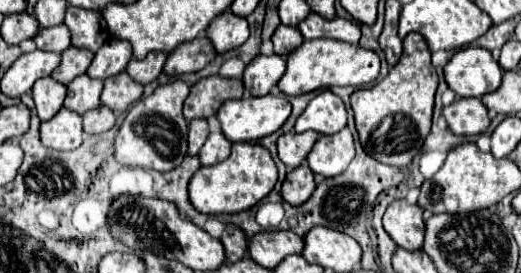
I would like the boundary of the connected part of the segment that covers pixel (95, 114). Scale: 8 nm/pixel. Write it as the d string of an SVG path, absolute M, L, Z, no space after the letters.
M98 106L90 112L86 112L84 116L84 132L86 134L102 134L102 132L108 132L112 126L114 126L114 112L108 110L106 106Z

